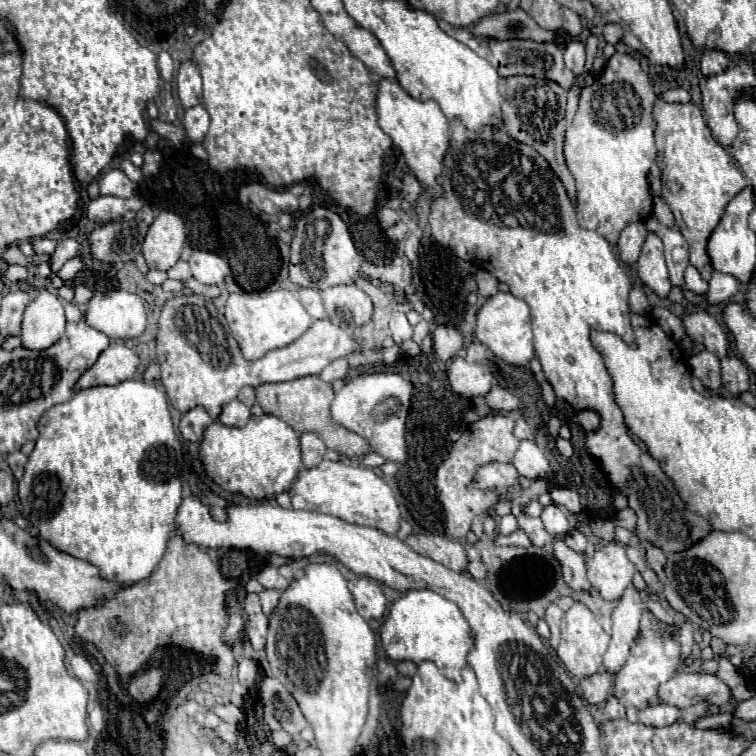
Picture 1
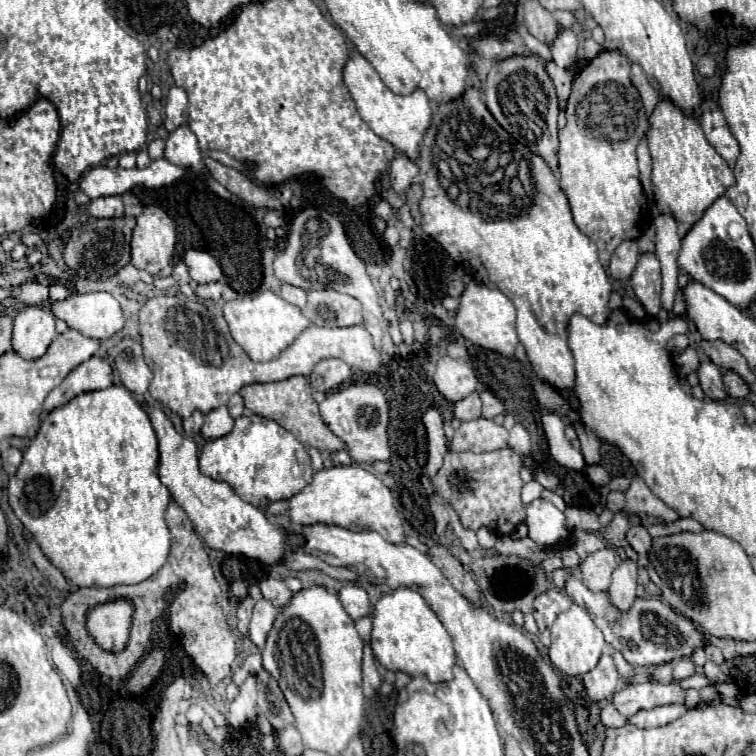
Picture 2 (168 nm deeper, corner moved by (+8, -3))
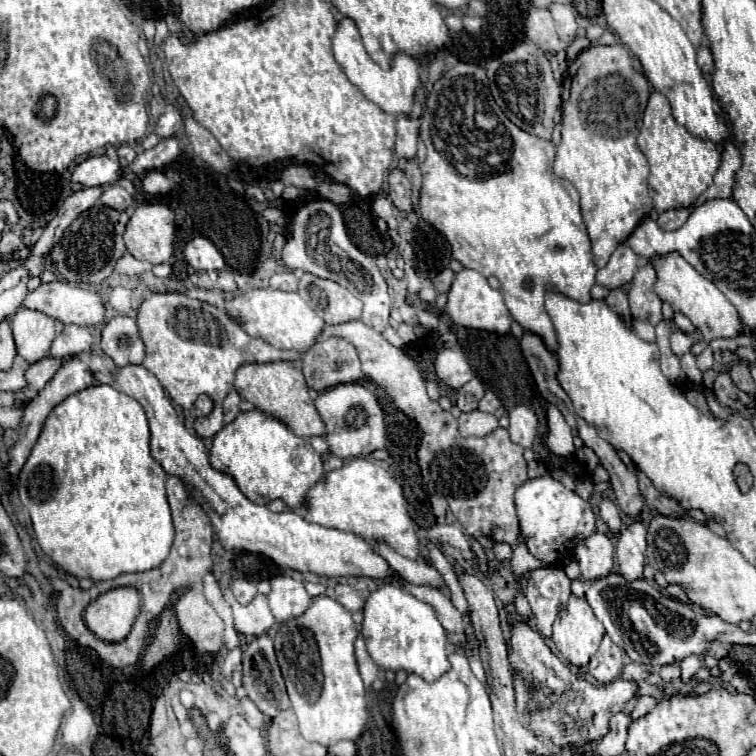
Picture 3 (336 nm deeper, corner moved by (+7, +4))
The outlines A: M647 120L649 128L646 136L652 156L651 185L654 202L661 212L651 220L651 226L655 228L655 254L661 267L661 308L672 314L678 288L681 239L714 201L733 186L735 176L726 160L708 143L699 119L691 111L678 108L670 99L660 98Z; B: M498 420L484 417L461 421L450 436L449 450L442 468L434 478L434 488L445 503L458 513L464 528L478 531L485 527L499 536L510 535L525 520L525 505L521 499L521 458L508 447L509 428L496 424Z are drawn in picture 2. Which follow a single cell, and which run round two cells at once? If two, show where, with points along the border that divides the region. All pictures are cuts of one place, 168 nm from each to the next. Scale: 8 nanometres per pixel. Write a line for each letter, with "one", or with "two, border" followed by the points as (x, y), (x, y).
A: two, border (661, 214), (669, 213), (675, 219), (676, 231), (681, 238)
B: two, border (507, 447), (479, 453), (469, 450), (455, 452), (449, 449)

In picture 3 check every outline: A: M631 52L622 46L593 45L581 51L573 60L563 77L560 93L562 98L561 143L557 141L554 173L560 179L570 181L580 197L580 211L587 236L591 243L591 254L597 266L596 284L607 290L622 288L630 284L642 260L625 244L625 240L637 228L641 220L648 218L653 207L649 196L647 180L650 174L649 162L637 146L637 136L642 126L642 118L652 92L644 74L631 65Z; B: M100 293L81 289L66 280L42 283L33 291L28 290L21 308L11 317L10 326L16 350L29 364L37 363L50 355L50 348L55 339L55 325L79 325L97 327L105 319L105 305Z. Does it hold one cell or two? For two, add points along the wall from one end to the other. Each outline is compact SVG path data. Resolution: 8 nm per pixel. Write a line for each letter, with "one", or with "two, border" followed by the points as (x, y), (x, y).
A: two, border (624, 242), (621, 242), (612, 251), (604, 265), (598, 268)
B: two, border (22, 307), (44, 312), (57, 322)

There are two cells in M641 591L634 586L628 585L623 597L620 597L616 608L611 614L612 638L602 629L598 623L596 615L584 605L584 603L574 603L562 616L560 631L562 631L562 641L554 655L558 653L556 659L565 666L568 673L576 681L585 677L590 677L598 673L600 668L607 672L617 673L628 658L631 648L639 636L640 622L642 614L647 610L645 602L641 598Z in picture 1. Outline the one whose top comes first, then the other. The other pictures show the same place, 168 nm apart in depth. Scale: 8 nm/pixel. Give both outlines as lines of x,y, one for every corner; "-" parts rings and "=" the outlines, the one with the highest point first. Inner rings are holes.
634,584
628,585
612,611
612,638
603,657
603,669
607,672
619,672
639,636
641,617
647,610
640,595
=
576,601
568,611
564,612
562,623
560,623
560,631
562,631
562,641
560,641
560,645
558,645
554,655
558,653
556,659
562,662
568,673
576,681
590,677
590,675
598,673
600,668
603,668
603,657
606,654
606,650
608,650
611,638
602,629
602,625
598,623
596,615
584,603

